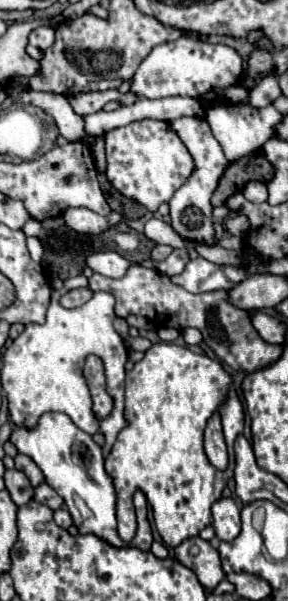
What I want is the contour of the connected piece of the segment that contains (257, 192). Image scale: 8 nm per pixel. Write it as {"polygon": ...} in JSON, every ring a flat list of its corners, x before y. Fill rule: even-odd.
{"polygon":[[251,181,251,183,247,183,247,187,243,189,243,195,245,195,249,201,263,203,263,201,267,201,267,185,261,183,261,181]]}

